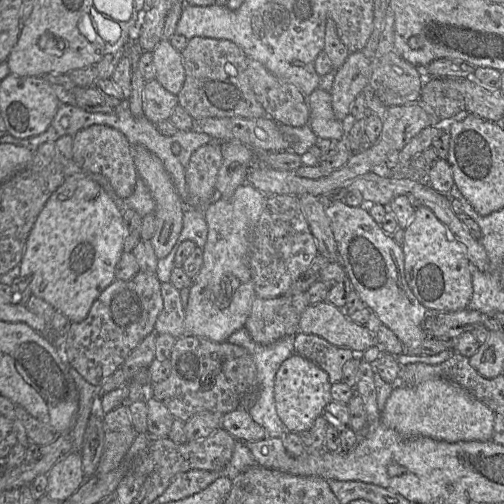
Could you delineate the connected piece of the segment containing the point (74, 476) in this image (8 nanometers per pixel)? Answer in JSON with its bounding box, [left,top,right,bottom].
[45,453,85,502]

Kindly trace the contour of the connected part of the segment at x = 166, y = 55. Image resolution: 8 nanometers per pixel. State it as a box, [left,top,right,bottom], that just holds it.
[152,40,185,95]

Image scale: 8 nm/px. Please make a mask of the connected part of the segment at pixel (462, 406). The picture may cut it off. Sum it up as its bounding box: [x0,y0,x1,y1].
[381,378,494,443]

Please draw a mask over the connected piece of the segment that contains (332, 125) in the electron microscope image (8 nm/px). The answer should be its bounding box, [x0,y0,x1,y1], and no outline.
[308,89,343,142]

